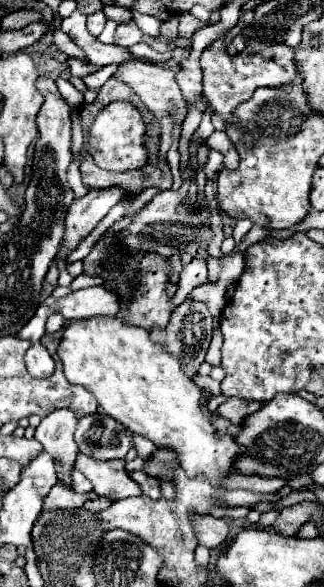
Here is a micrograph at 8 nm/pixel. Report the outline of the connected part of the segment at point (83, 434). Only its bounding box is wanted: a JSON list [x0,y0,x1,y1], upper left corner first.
[74,413,132,459]

